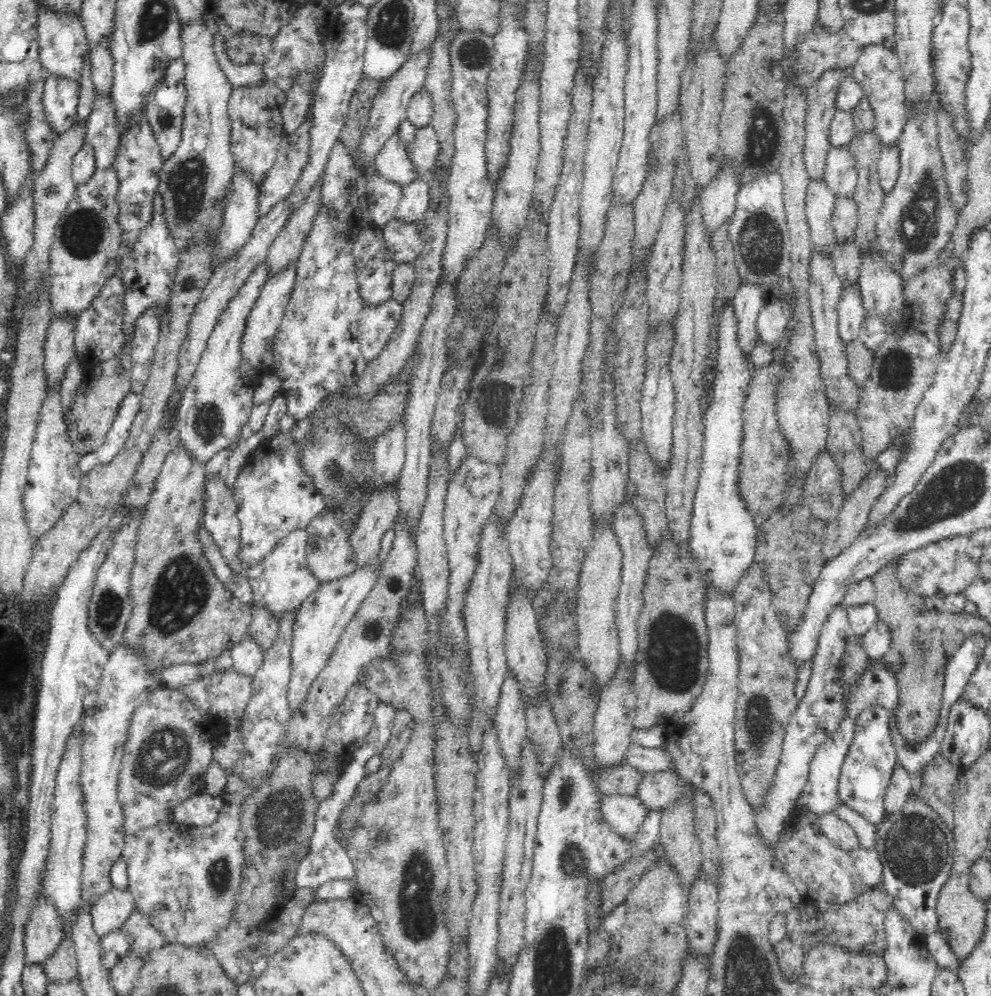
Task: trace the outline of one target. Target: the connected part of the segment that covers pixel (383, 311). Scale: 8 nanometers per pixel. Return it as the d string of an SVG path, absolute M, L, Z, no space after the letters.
M390 299L379 305L365 305L359 314L359 343L370 363L384 350L403 313L403 304Z

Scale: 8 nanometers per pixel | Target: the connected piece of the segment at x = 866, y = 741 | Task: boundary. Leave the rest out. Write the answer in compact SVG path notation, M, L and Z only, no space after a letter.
M872 706L858 715L854 726L853 741L845 761L841 766L838 781L838 798L843 805L855 810L868 822L878 825L888 818L885 809L885 796L893 773L898 763L889 727L890 713L886 708Z

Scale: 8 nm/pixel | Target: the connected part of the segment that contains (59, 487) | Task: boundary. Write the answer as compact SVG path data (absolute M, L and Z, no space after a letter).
M60 386L50 388L40 410L28 467L27 483L23 492L24 519L26 519L29 533L34 538L42 538L46 532L54 528L54 524L63 515L68 505L76 500L83 477L79 467L81 456L74 451L72 441L68 436L68 427L59 392Z

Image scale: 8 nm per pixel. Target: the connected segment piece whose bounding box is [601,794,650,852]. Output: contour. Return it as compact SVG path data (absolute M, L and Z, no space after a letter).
M601 794L601 811L608 825L622 839L633 842L632 851L636 850L636 833L650 810L637 796Z

